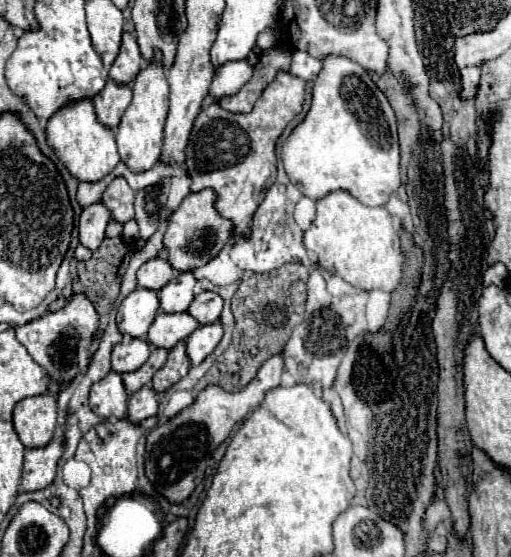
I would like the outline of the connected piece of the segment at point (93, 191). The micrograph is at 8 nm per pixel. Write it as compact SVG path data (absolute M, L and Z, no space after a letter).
M109 174L109 176L105 176L105 178L99 180L99 182L81 182L81 184L79 184L79 192L77 192L79 204L85 208L85 206L91 206L91 204L99 202L101 196L103 196L103 192L105 192L105 188L109 186L109 182L111 182L113 178L115 178L115 176Z

